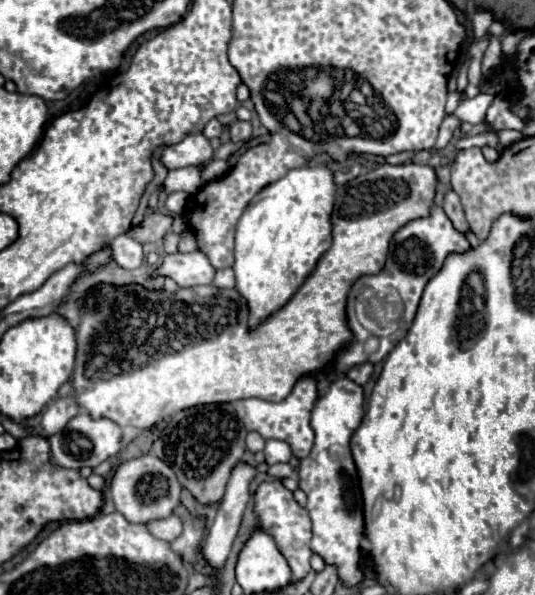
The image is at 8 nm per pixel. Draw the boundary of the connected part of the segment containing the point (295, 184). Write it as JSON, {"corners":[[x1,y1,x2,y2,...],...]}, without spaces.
{"corners":[[301,166,289,170,281,180,267,184,245,208,235,234,235,276,237,290,247,298,249,304,249,326,257,326,263,318,279,310,291,294,303,284,303,278,311,274,315,262,331,246,331,214,335,206,337,184,333,180,333,170,327,166]]}

